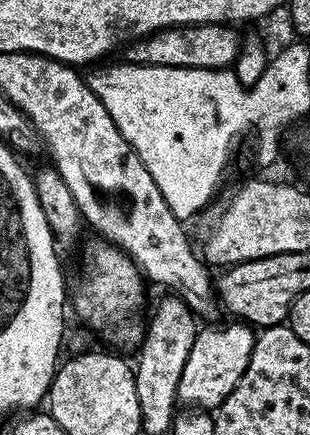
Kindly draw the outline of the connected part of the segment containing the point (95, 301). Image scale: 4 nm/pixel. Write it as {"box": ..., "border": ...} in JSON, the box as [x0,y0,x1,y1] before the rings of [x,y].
{"box":[70,238,146,349],"border":[[[92,238],[84,248],[84,277],[80,280],[80,285],[76,288],[76,293],[71,293],[70,308],[76,311],[76,316],[88,328],[93,328],[96,332],[101,332],[112,344],[117,344],[120,348],[135,349],[144,338],[145,325],[140,324],[136,315],[144,308],[144,284],[146,277],[141,272],[138,265],[131,260],[127,254],[117,248],[115,244],[109,244],[104,238]]]}

